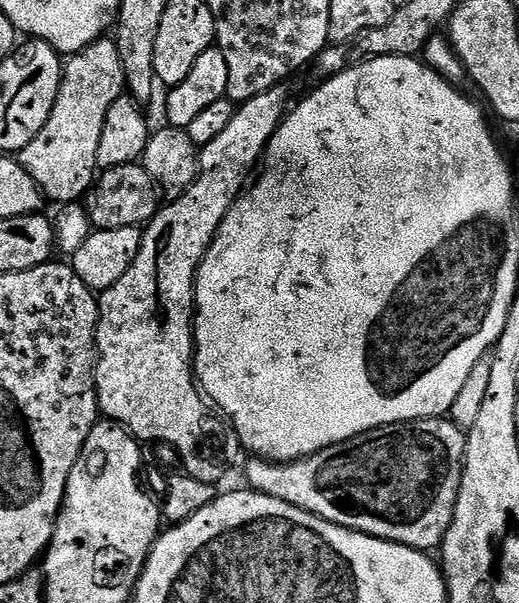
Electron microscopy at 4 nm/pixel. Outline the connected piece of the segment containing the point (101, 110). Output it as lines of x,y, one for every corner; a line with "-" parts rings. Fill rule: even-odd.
102,37
87,45
81,51
68,56
64,60
59,85
59,97
55,97
55,105
51,109
51,117
47,117
47,125
39,129
39,137
27,145
19,153
19,162
27,173
39,185
46,200
57,202
57,205
76,203
88,196
98,170
97,154
99,153
99,137
103,137
103,121
107,121
107,109
115,105
115,101
126,90
123,61
119,57
119,49
112,38

